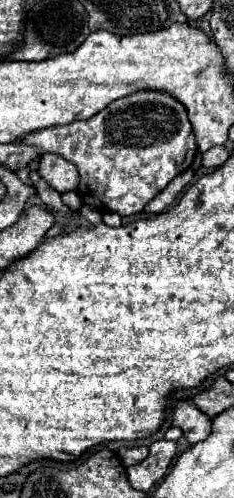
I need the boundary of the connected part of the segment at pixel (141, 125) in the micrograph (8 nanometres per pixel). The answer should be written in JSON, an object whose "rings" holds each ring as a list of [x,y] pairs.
{"rings":[[[136,92],[112,102],[106,110],[98,112],[88,122],[72,122],[66,126],[46,128],[38,134],[28,134],[22,142],[38,146],[42,152],[60,154],[62,158],[74,162],[80,172],[78,194],[82,202],[98,210],[118,212],[120,216],[142,212],[144,206],[168,186],[168,182],[192,166],[196,154],[196,140],[188,122],[186,108],[162,92]]]}

